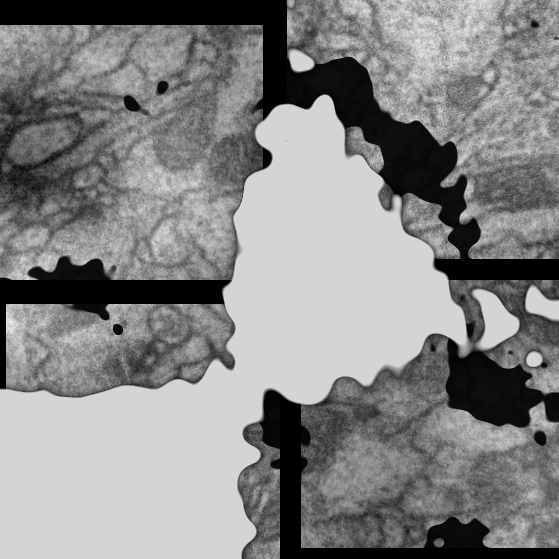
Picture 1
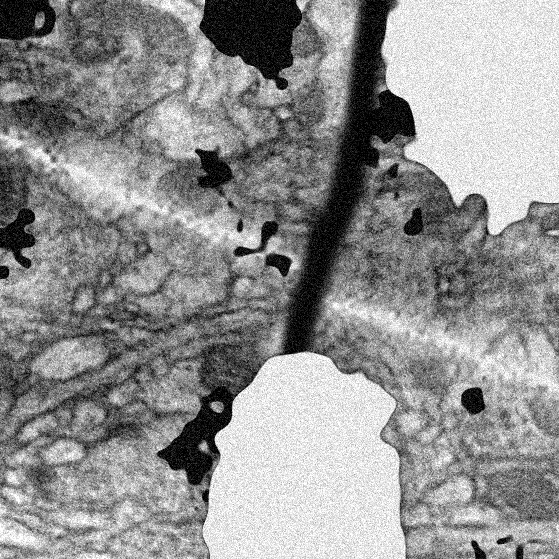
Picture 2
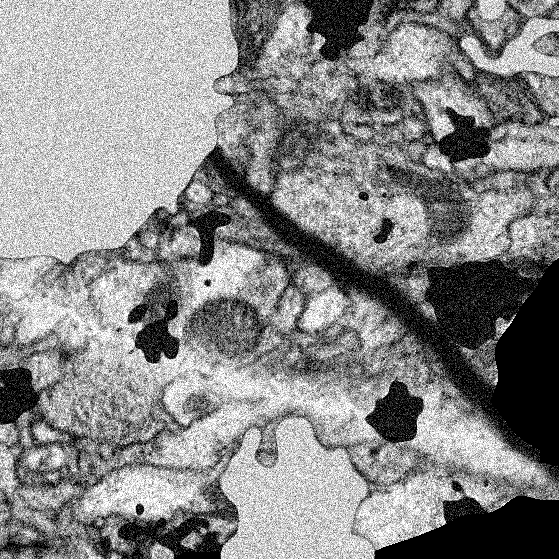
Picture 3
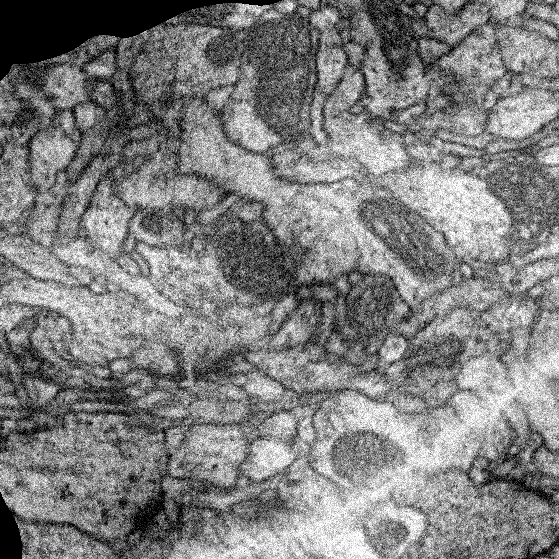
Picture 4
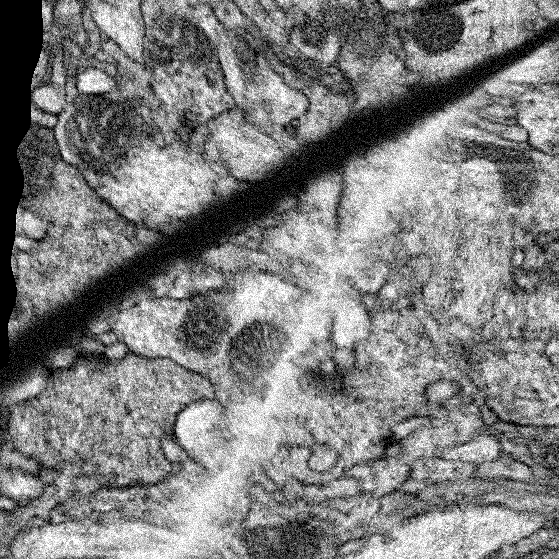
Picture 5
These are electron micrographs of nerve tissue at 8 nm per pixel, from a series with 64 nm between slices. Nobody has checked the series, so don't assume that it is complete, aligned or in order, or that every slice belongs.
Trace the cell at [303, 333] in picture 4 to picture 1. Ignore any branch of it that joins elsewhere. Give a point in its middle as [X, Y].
[355, 6]

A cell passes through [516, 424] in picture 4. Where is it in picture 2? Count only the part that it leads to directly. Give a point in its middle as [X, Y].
[86, 414]

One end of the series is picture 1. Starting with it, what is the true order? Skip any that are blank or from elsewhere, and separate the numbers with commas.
1, 2, 5, 3, 4

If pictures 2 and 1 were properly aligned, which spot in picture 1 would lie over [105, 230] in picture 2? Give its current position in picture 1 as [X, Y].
[363, 518]

